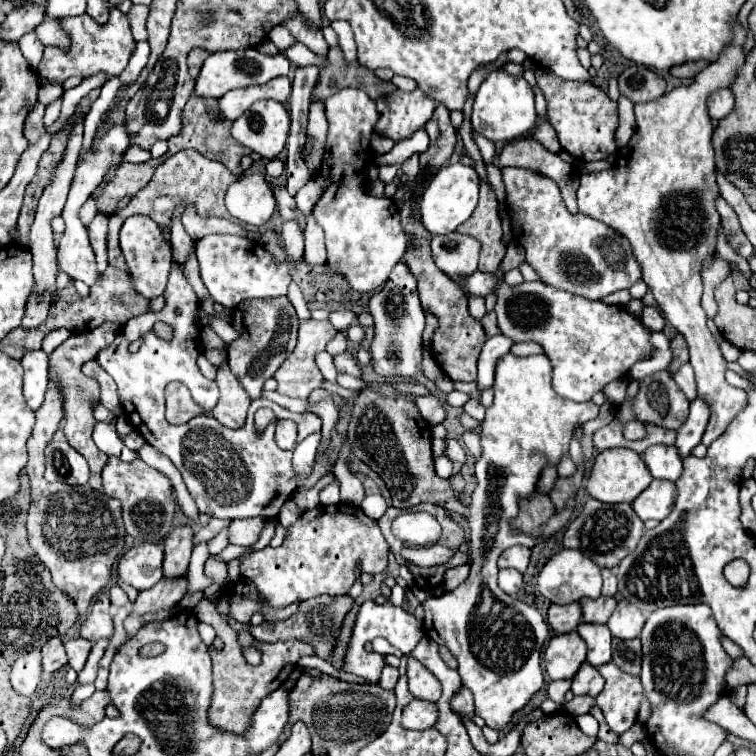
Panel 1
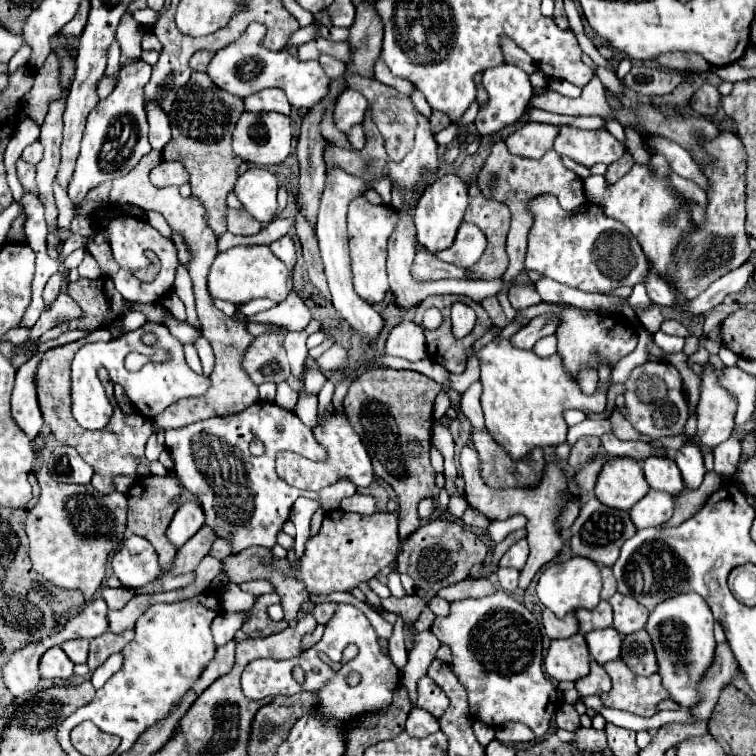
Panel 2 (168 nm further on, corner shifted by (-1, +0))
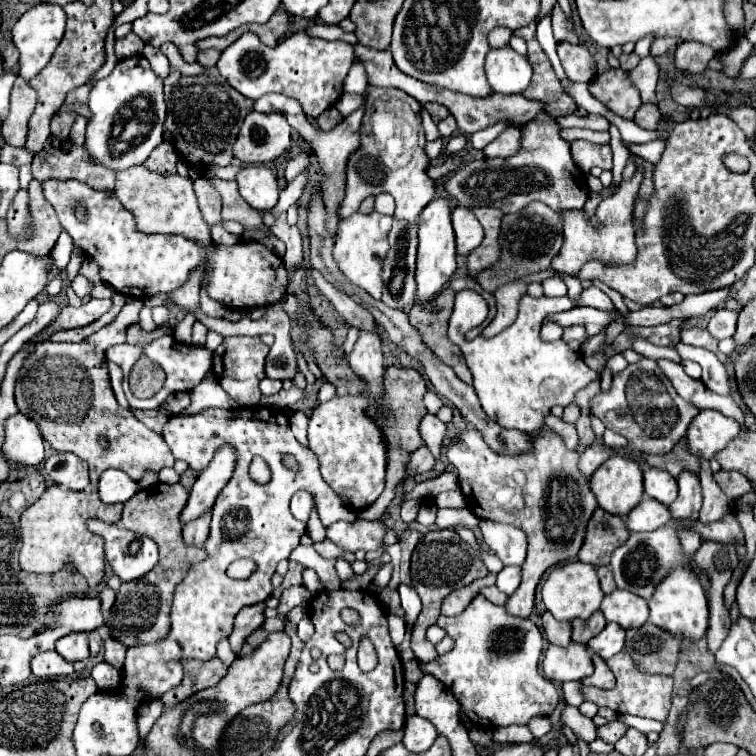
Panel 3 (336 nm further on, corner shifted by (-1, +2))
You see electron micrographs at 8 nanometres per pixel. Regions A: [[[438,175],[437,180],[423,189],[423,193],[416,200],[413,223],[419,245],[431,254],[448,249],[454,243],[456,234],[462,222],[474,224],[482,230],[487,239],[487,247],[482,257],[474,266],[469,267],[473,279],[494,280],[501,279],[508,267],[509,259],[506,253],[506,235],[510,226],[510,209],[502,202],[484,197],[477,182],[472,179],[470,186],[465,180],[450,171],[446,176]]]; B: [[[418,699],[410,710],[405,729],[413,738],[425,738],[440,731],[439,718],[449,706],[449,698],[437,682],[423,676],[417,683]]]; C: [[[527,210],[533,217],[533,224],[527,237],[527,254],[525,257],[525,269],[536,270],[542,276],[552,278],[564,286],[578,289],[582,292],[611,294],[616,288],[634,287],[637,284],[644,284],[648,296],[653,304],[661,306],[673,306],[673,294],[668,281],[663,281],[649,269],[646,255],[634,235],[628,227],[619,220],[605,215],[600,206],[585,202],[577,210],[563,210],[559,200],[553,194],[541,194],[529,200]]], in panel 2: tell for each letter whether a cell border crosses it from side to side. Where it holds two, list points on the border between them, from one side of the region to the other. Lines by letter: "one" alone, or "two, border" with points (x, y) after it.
A: two, border (469, 186), (468, 204), (464, 212), (463, 221)
B: two, border (416, 706), (425, 709), (438, 719)
C: one

